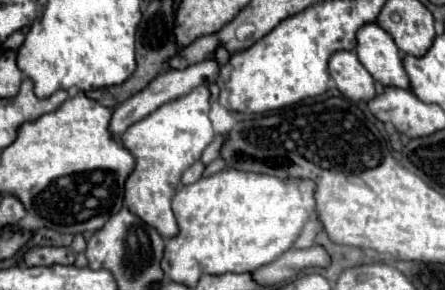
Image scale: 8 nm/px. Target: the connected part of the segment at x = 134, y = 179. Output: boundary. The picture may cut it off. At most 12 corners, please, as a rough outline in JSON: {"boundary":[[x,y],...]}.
{"boundary":[[209,89],[121,135],[135,157],[125,205],[165,239],[171,197],[213,141]]}

